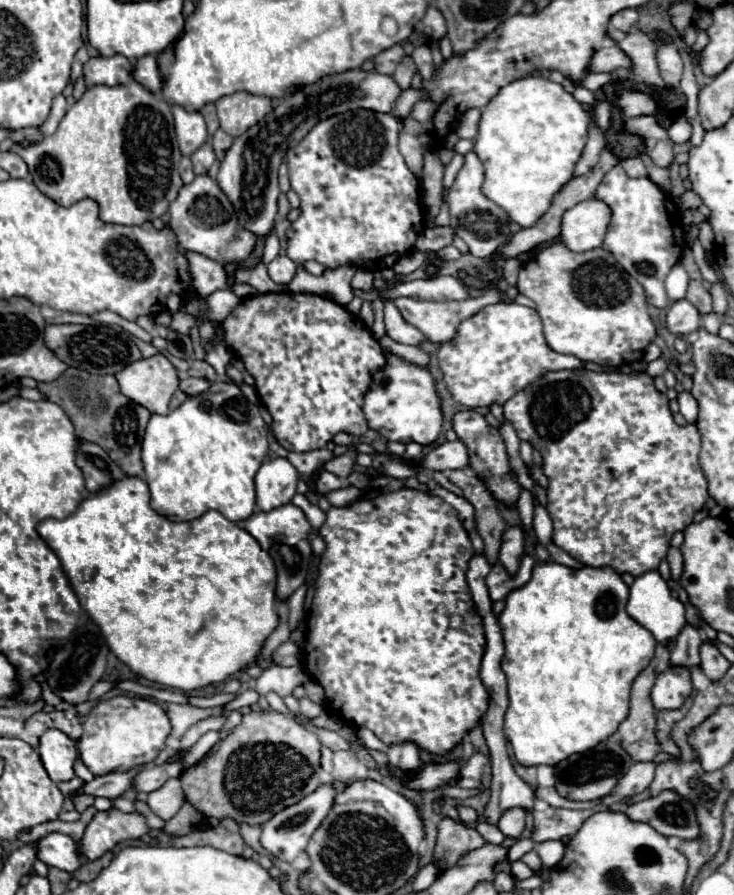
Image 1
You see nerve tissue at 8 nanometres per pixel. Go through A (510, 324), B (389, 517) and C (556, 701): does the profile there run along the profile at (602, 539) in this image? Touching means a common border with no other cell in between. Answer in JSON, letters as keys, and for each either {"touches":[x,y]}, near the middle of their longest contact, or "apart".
{"A":{"touches":[537,380]},"B":"apart","C":{"touches":[603,567]}}

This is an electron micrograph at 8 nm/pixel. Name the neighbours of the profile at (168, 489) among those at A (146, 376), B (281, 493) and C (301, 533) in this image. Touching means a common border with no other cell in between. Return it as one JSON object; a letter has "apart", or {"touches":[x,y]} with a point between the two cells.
{"A":{"touches":[162,414]},"B":{"touches":[254,482]},"C":{"touches":[249,516]}}

